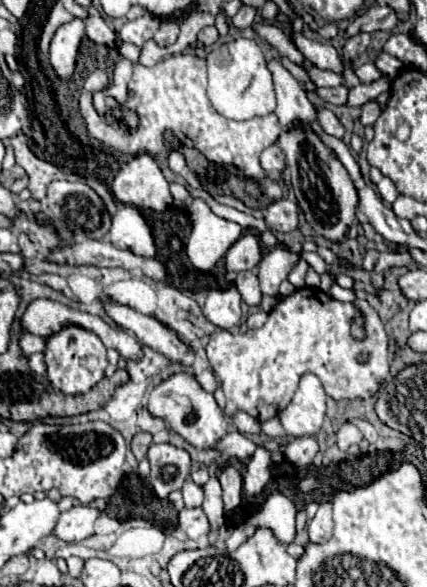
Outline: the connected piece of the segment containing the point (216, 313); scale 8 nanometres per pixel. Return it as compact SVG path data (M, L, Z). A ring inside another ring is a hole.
M229 286L225 290L211 290L207 296L207 302L203 306L203 314L209 322L215 326L229 330L239 324L241 320L241 294L235 286Z

